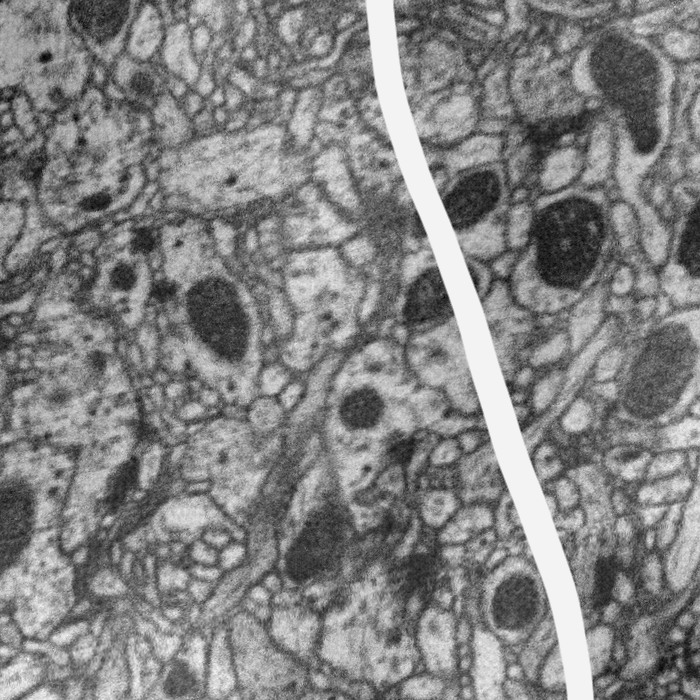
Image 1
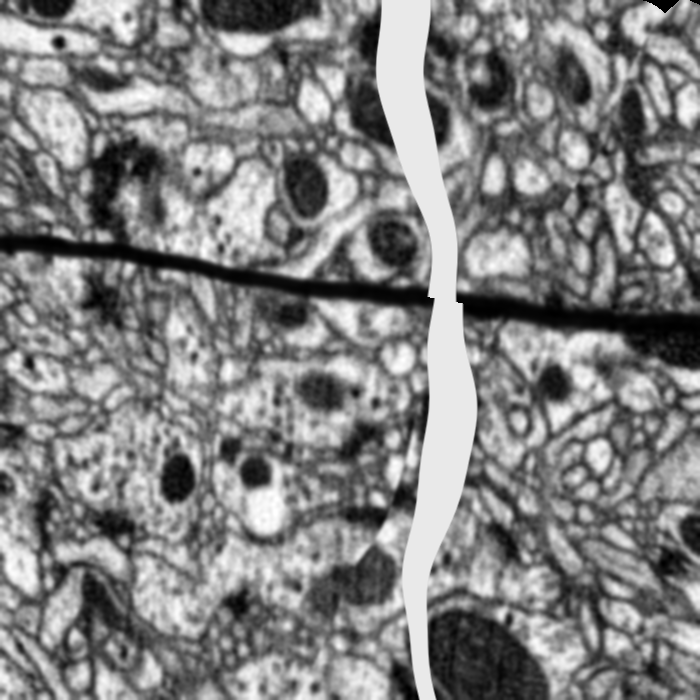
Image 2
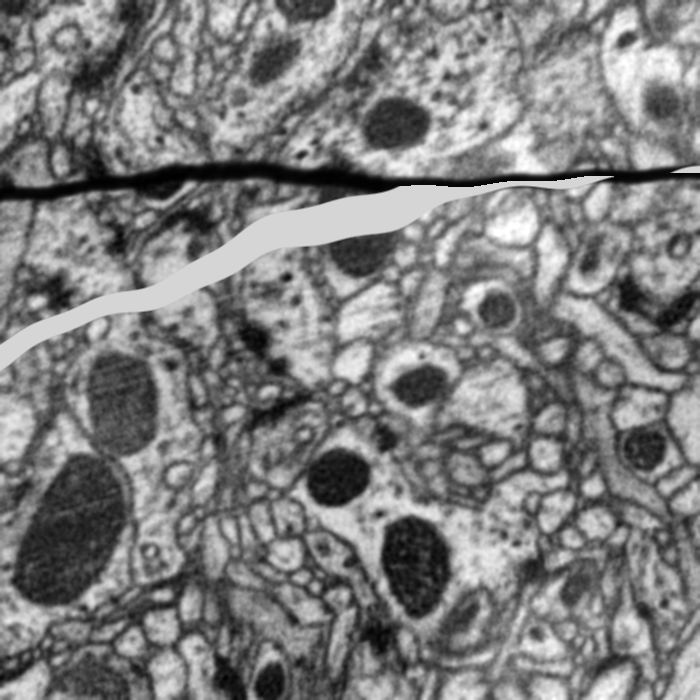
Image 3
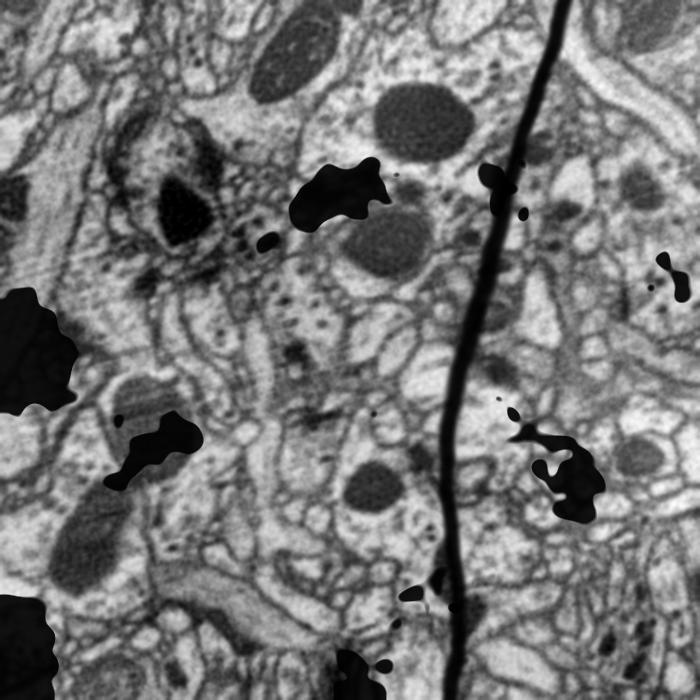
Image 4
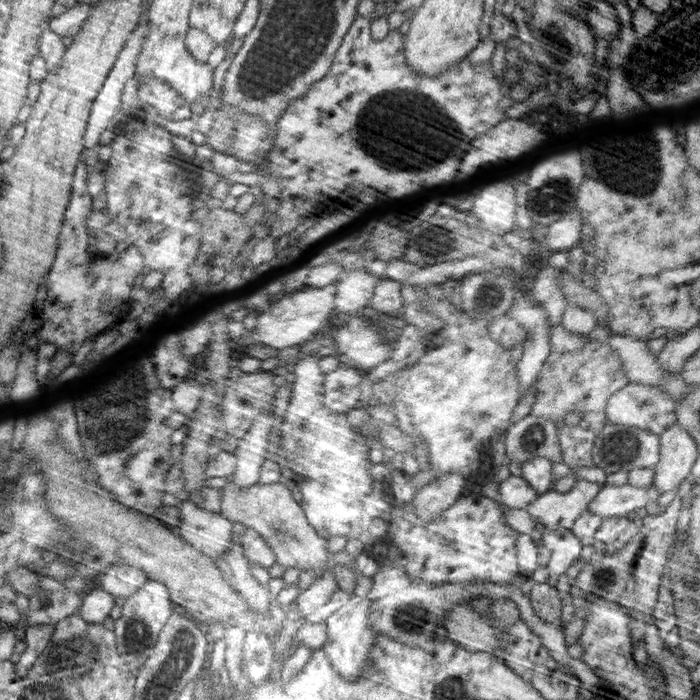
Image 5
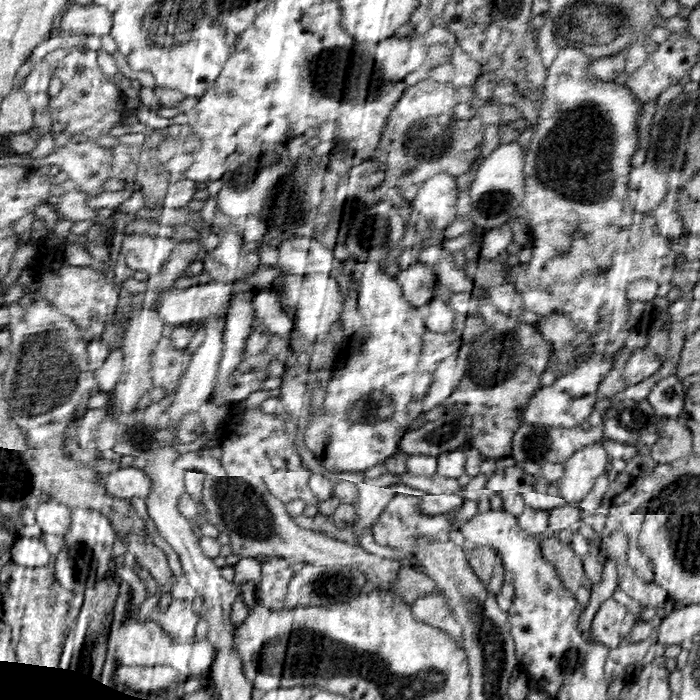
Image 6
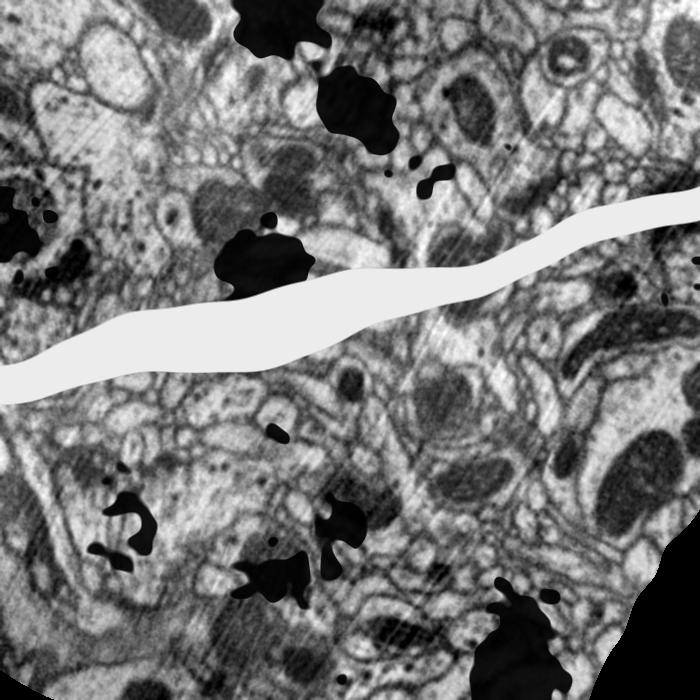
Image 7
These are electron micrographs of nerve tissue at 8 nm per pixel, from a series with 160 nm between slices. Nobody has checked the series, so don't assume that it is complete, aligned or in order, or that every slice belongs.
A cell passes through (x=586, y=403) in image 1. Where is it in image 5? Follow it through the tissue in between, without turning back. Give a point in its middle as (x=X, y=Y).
(x=649, y=408)

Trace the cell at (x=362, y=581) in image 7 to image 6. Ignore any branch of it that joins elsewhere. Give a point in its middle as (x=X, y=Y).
(x=129, y=483)

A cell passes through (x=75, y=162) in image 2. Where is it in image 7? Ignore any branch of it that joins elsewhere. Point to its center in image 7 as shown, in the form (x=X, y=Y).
(x=119, y=78)

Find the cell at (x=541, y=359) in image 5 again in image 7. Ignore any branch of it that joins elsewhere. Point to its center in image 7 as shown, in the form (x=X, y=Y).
(x=475, y=188)

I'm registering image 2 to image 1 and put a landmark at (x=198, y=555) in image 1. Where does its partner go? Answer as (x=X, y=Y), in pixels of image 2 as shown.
(x=589, y=478)

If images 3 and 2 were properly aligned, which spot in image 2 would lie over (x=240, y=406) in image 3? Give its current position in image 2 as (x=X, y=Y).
(x=391, y=482)

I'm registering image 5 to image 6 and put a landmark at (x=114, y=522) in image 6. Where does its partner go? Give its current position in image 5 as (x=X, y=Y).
(x=166, y=567)

